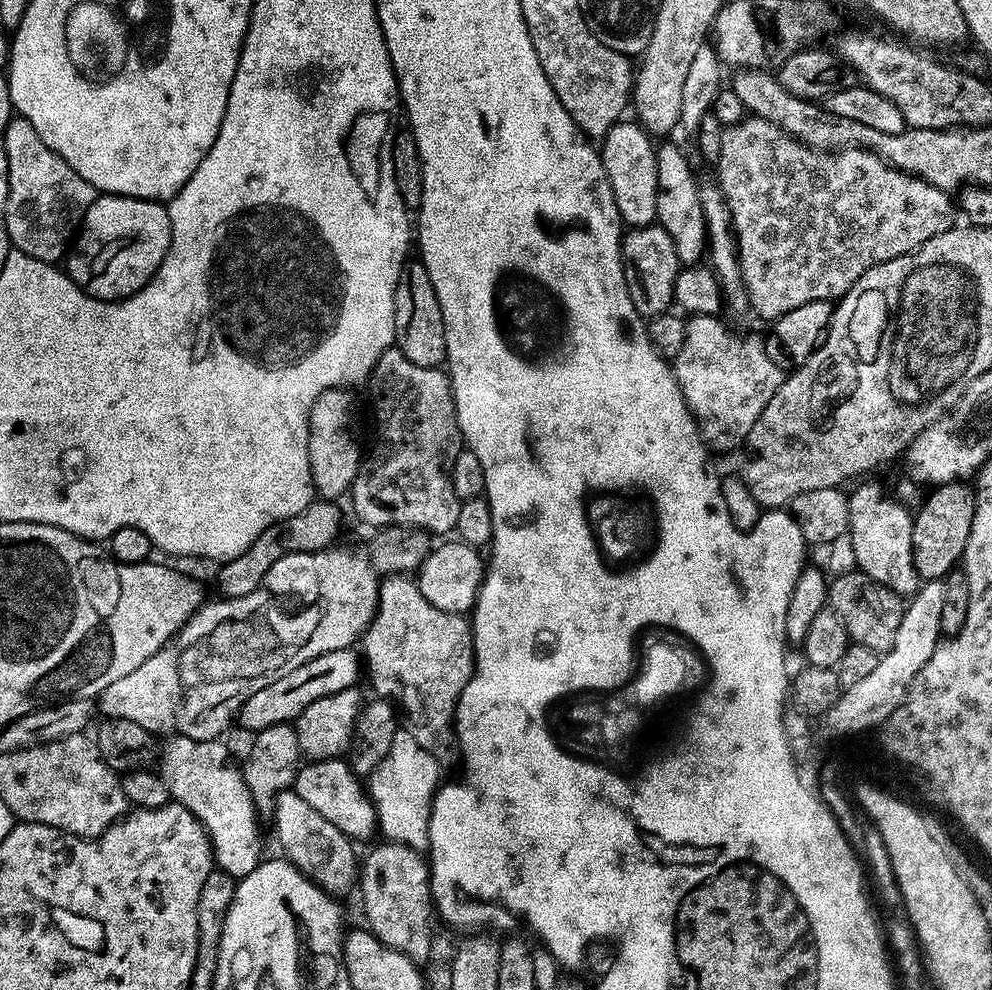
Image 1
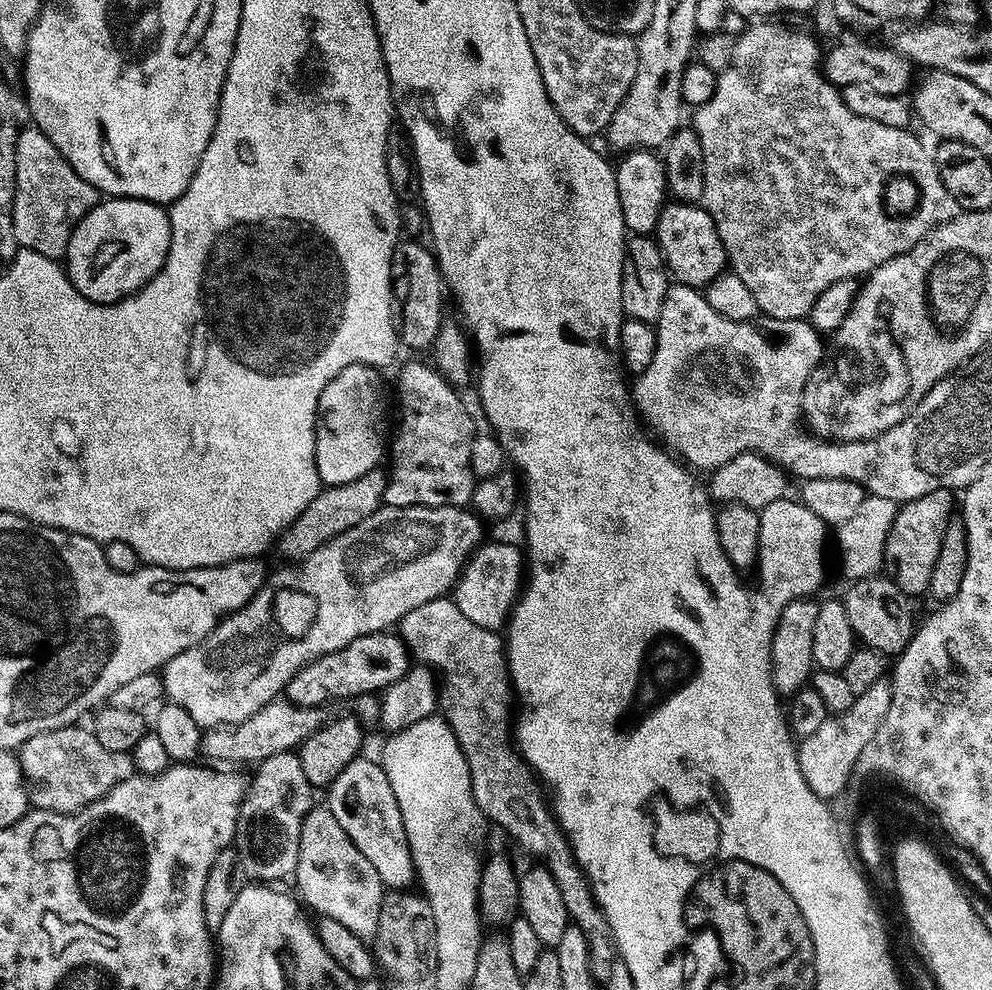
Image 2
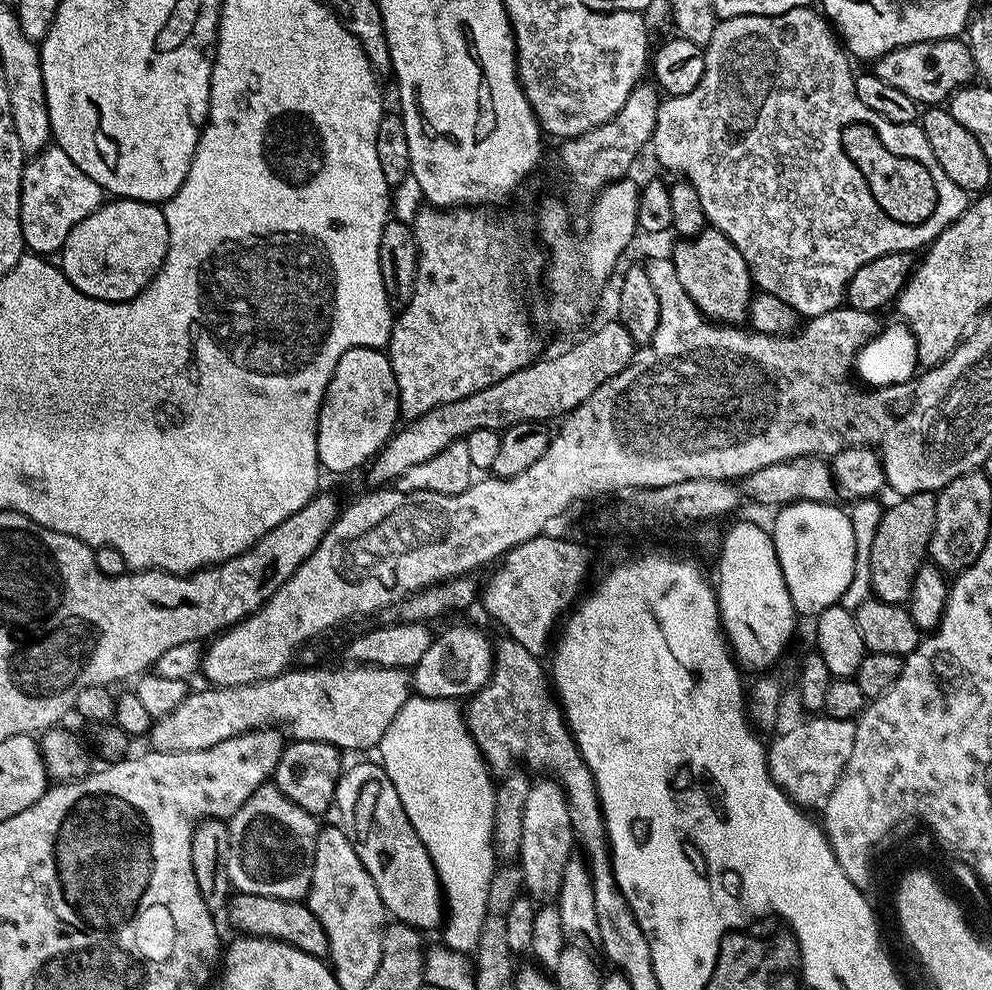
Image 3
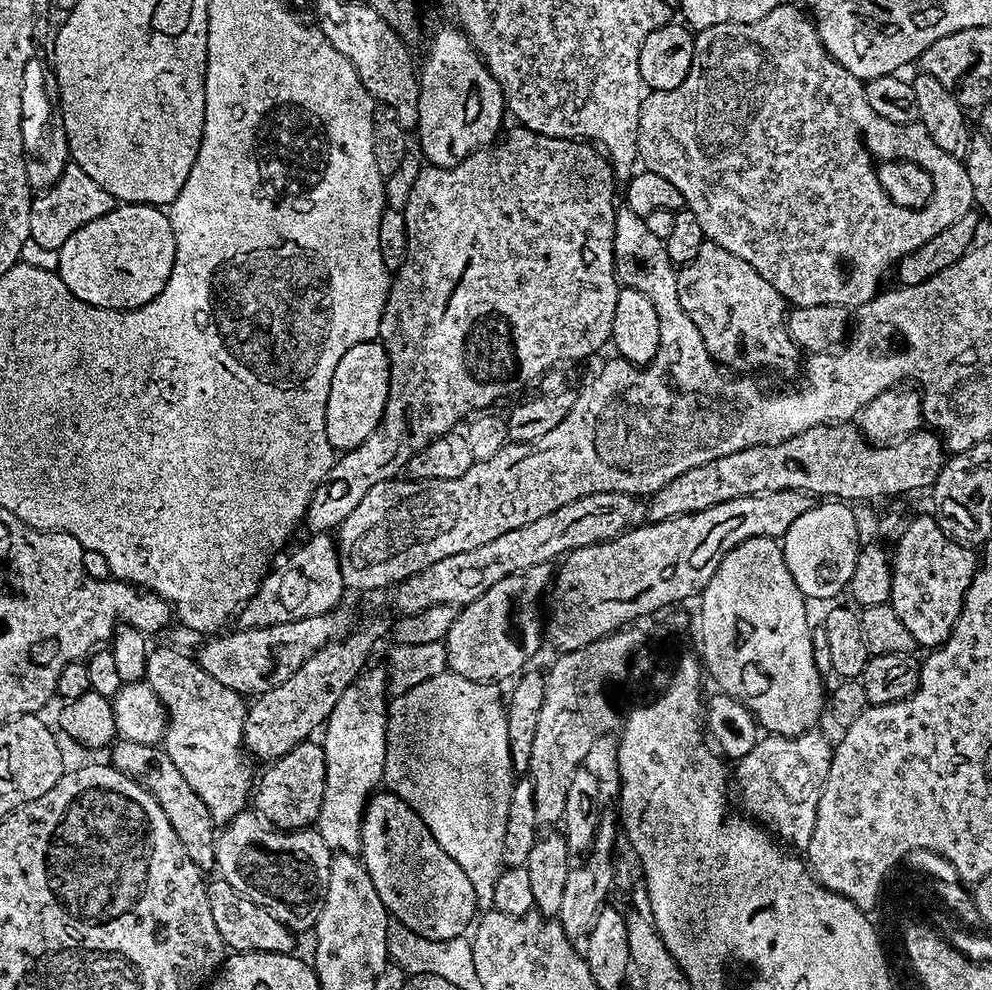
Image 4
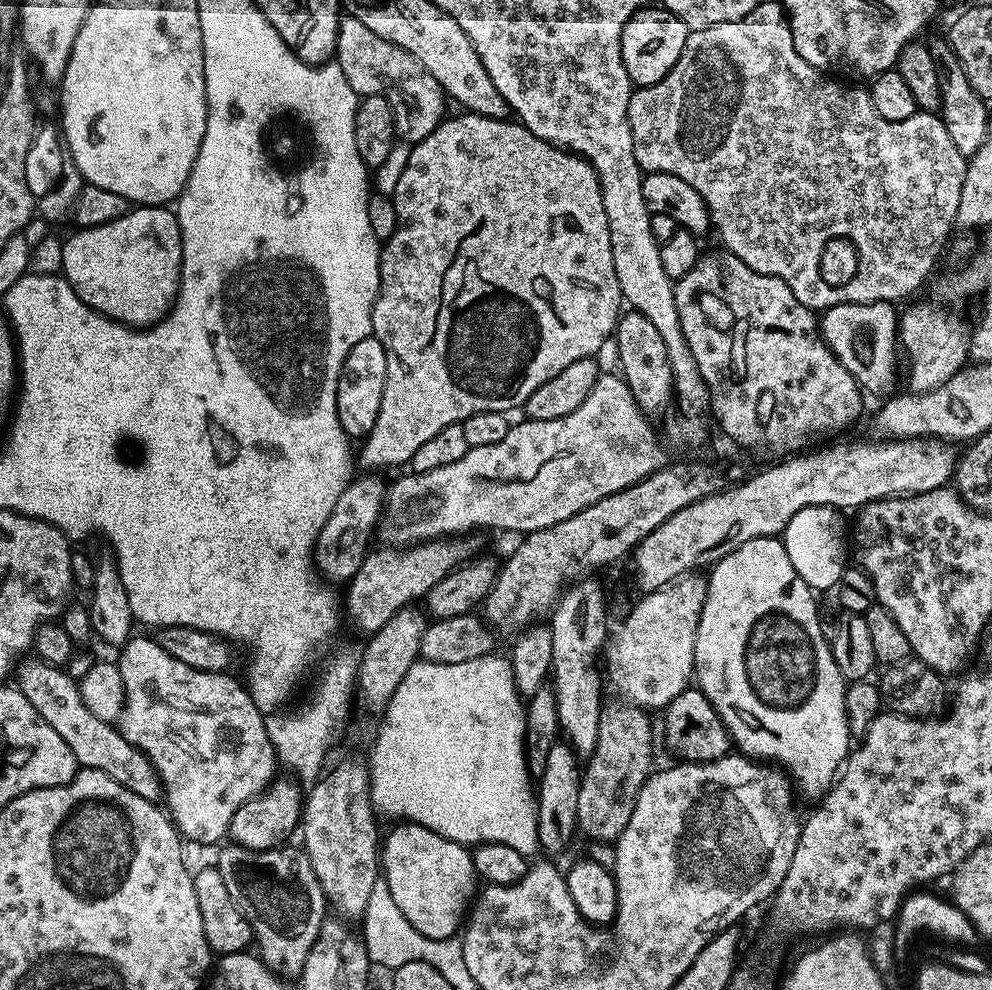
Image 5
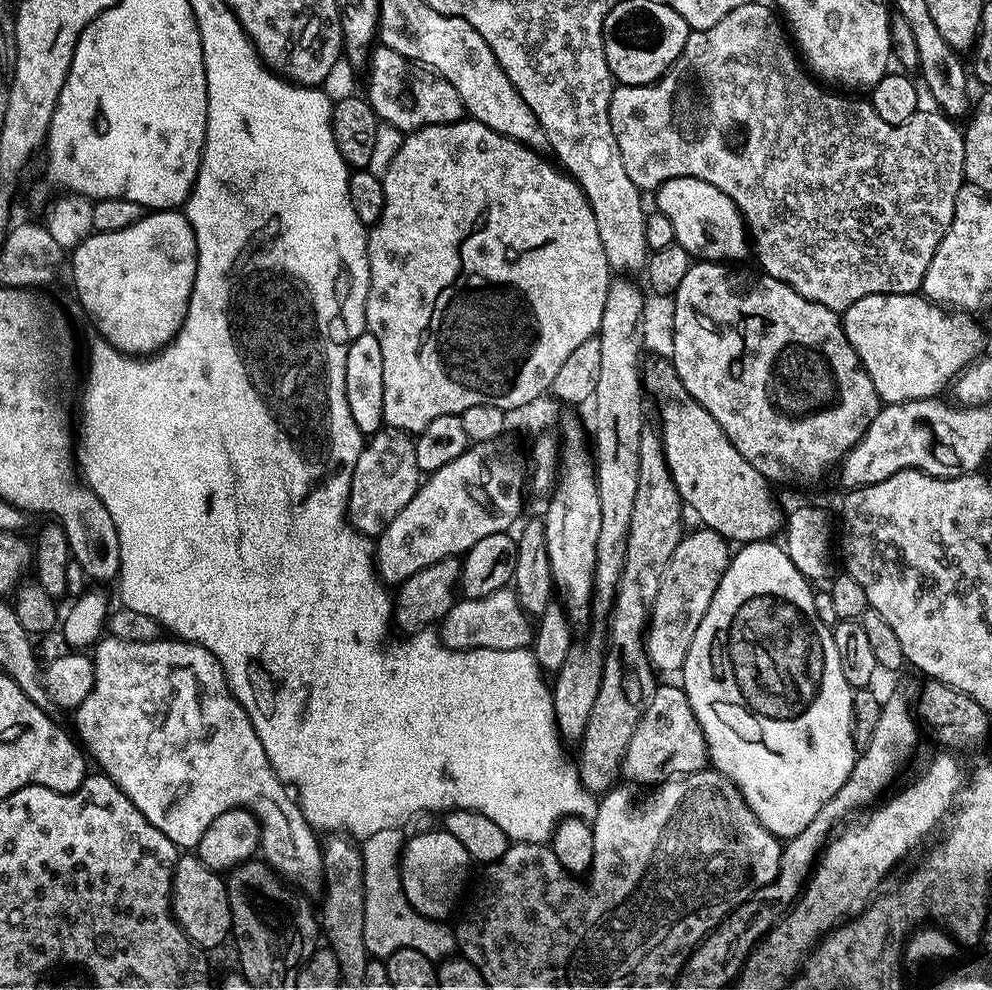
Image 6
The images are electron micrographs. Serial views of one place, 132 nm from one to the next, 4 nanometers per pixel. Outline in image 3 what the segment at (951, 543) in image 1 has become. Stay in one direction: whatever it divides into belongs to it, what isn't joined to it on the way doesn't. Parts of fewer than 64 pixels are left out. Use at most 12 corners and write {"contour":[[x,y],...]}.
{"contour":[[936,493],[883,509],[871,595],[907,605],[926,562]]}

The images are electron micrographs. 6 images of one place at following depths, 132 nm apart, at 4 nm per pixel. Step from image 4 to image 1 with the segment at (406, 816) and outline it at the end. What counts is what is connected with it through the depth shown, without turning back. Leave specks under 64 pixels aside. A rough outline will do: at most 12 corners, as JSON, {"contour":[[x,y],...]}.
{"contour":[[305,763],[294,790],[359,842],[377,831],[376,807],[353,765]]}

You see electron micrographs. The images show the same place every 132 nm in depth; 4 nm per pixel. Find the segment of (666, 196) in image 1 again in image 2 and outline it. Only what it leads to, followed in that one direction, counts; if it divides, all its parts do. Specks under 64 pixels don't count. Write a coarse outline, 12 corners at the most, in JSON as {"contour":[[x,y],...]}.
{"contour":[[665,203],[654,239],[675,283],[729,267],[700,204]]}

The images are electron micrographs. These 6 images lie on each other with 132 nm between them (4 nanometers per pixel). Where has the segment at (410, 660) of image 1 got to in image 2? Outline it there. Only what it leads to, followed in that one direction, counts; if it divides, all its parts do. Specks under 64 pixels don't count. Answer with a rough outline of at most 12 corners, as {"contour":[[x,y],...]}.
{"contour":[[451,598],[398,635],[439,680],[438,712],[480,813],[548,869],[569,921],[604,912],[541,781],[510,739],[499,631]]}

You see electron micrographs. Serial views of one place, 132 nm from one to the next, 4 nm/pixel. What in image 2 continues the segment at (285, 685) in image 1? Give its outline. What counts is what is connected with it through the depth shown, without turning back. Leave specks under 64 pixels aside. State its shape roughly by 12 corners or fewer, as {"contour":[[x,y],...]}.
{"contour":[[395,631],[354,638],[290,678],[318,708],[379,693],[410,667]]}

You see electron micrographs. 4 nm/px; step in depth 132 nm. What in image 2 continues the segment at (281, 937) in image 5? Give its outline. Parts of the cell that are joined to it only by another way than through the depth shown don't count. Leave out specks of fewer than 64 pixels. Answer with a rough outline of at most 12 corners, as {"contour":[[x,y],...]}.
{"contour":[[295,751],[255,765],[234,855],[252,882],[295,877],[314,789]]}

